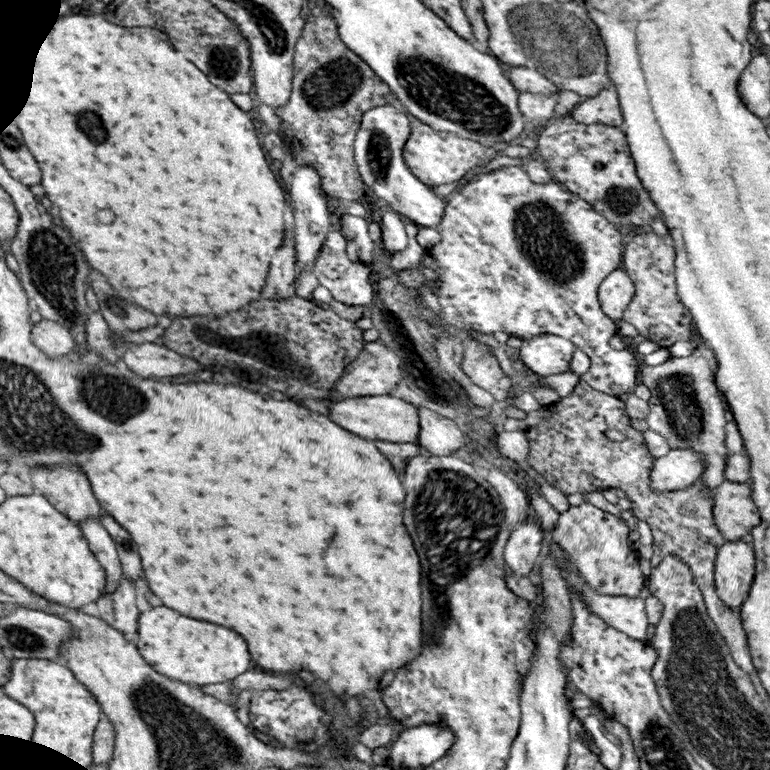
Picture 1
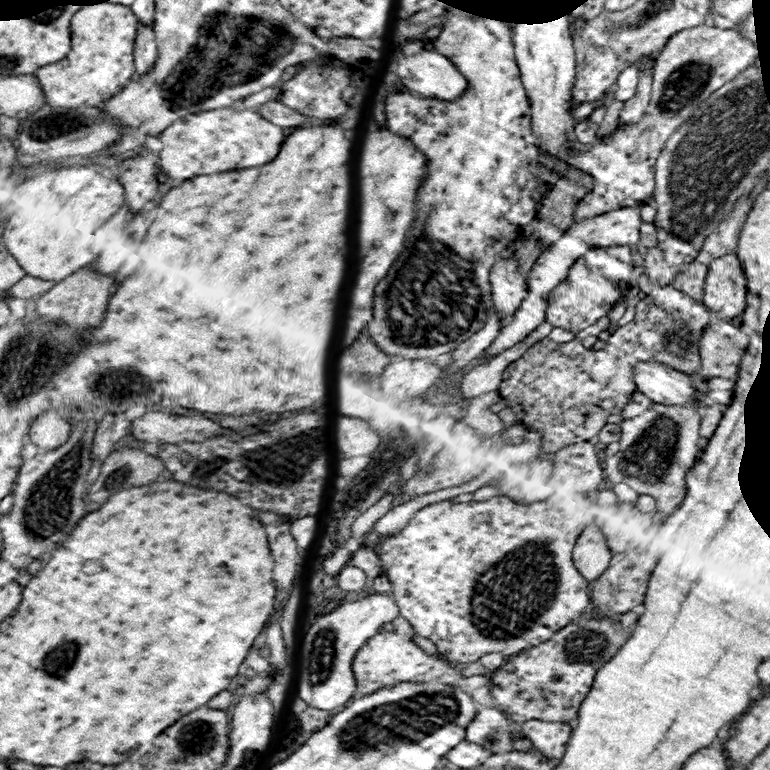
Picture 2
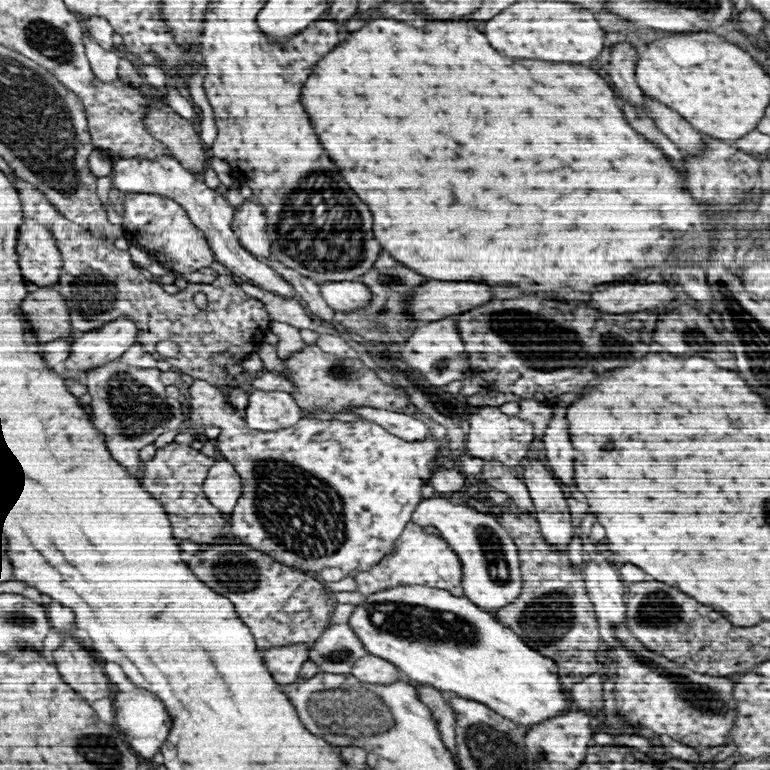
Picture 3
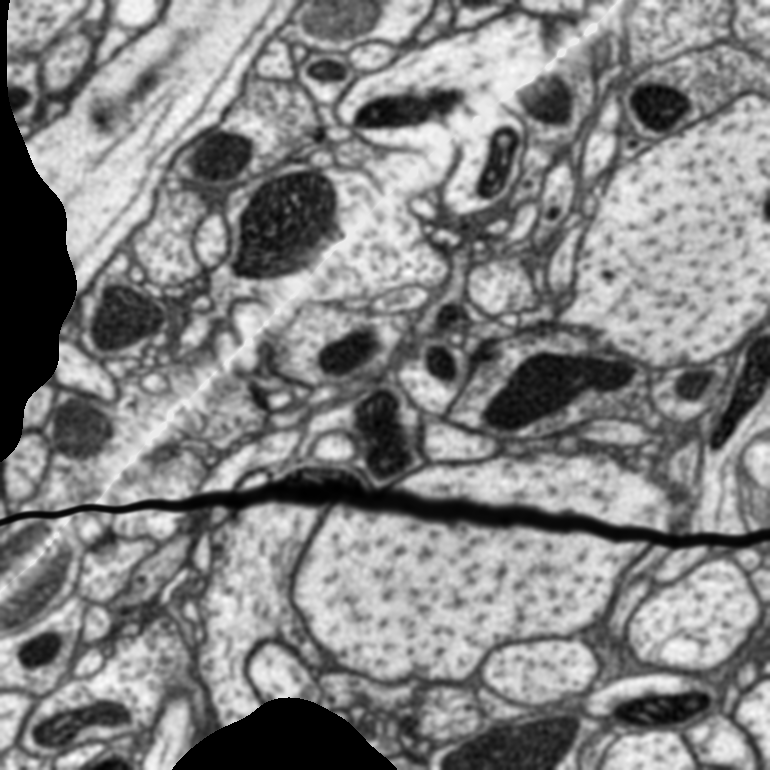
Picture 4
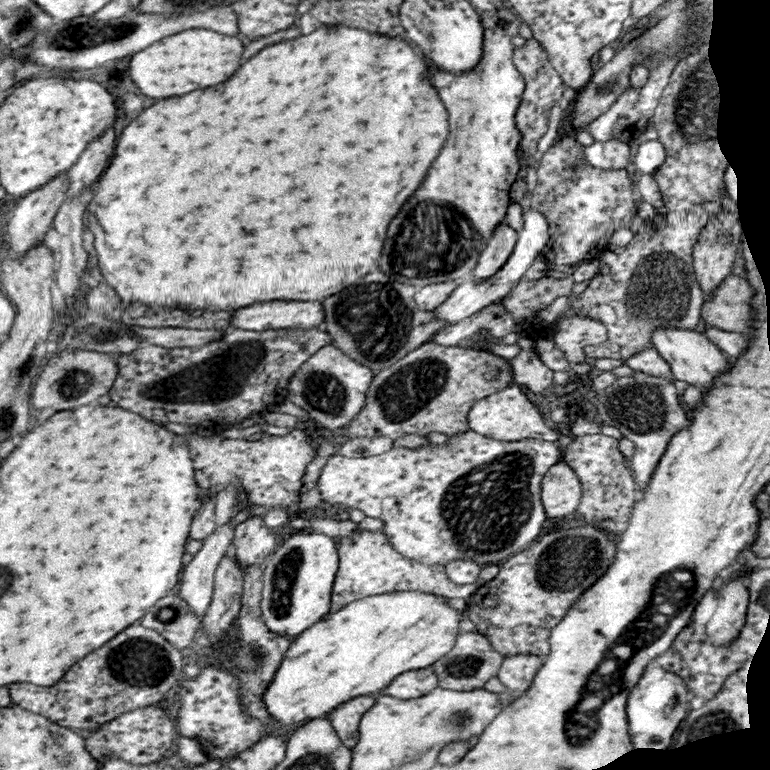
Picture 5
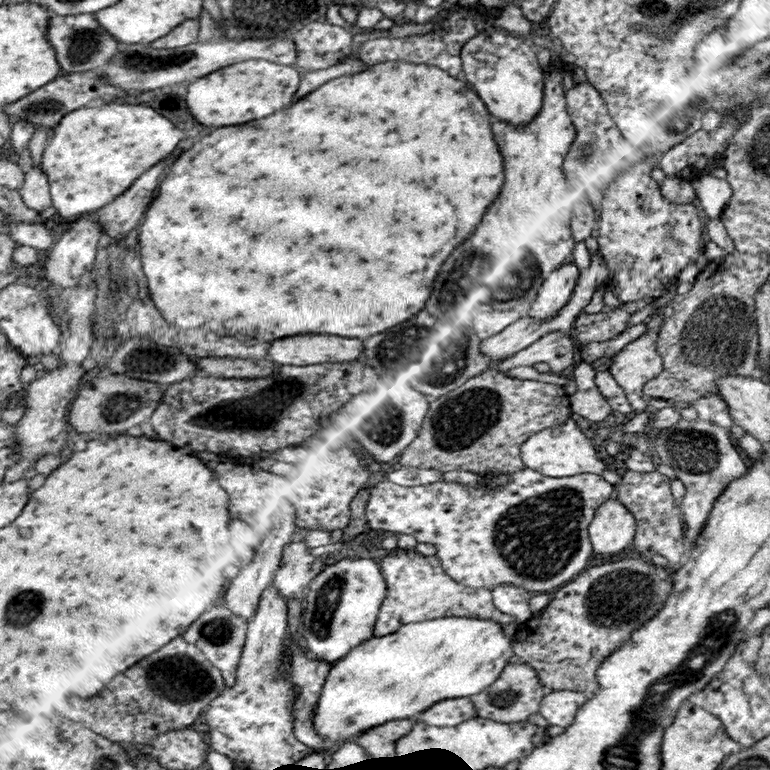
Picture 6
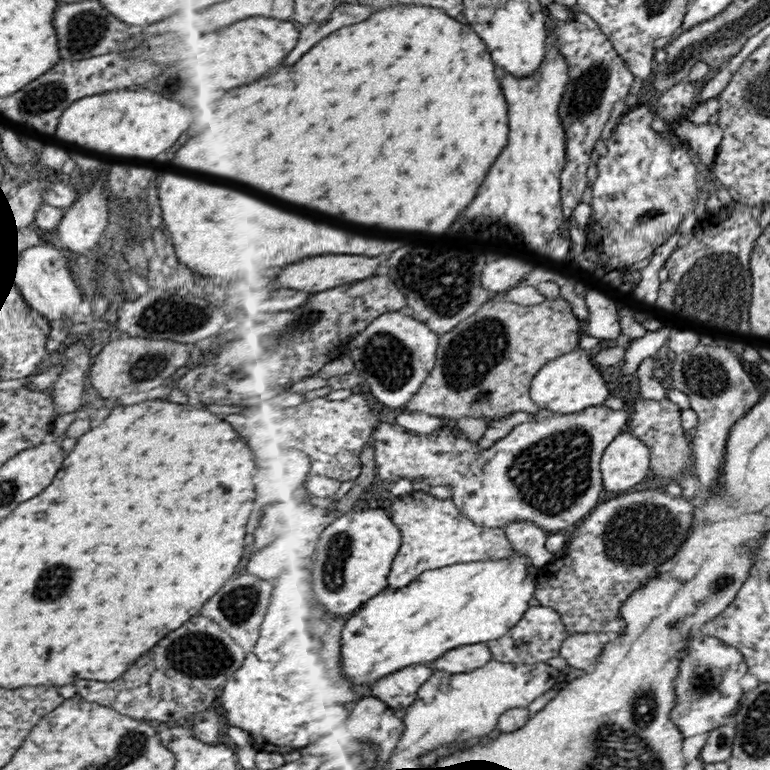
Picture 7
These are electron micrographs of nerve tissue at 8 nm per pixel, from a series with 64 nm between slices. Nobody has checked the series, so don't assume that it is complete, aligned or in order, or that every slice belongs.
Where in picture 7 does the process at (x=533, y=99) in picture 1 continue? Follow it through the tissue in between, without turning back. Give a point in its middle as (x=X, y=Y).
(x=539, y=635)

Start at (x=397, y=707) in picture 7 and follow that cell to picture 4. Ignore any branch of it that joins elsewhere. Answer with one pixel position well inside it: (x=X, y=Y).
(x=443, y=16)

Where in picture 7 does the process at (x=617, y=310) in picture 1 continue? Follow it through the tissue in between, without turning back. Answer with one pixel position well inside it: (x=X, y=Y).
(x=625, y=463)

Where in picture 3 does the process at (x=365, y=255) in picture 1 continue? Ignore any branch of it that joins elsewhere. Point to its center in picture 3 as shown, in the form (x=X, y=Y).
(x=496, y=476)

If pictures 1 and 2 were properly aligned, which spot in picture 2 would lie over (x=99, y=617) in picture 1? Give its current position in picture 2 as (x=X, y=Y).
(x=118, y=160)

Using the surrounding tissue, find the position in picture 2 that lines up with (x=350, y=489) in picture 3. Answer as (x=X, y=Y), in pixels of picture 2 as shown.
(x=460, y=575)

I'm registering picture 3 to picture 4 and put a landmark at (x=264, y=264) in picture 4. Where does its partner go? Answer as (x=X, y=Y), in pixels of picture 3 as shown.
(x=274, y=467)

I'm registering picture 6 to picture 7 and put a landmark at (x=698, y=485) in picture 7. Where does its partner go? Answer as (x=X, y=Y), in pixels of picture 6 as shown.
(x=685, y=554)

